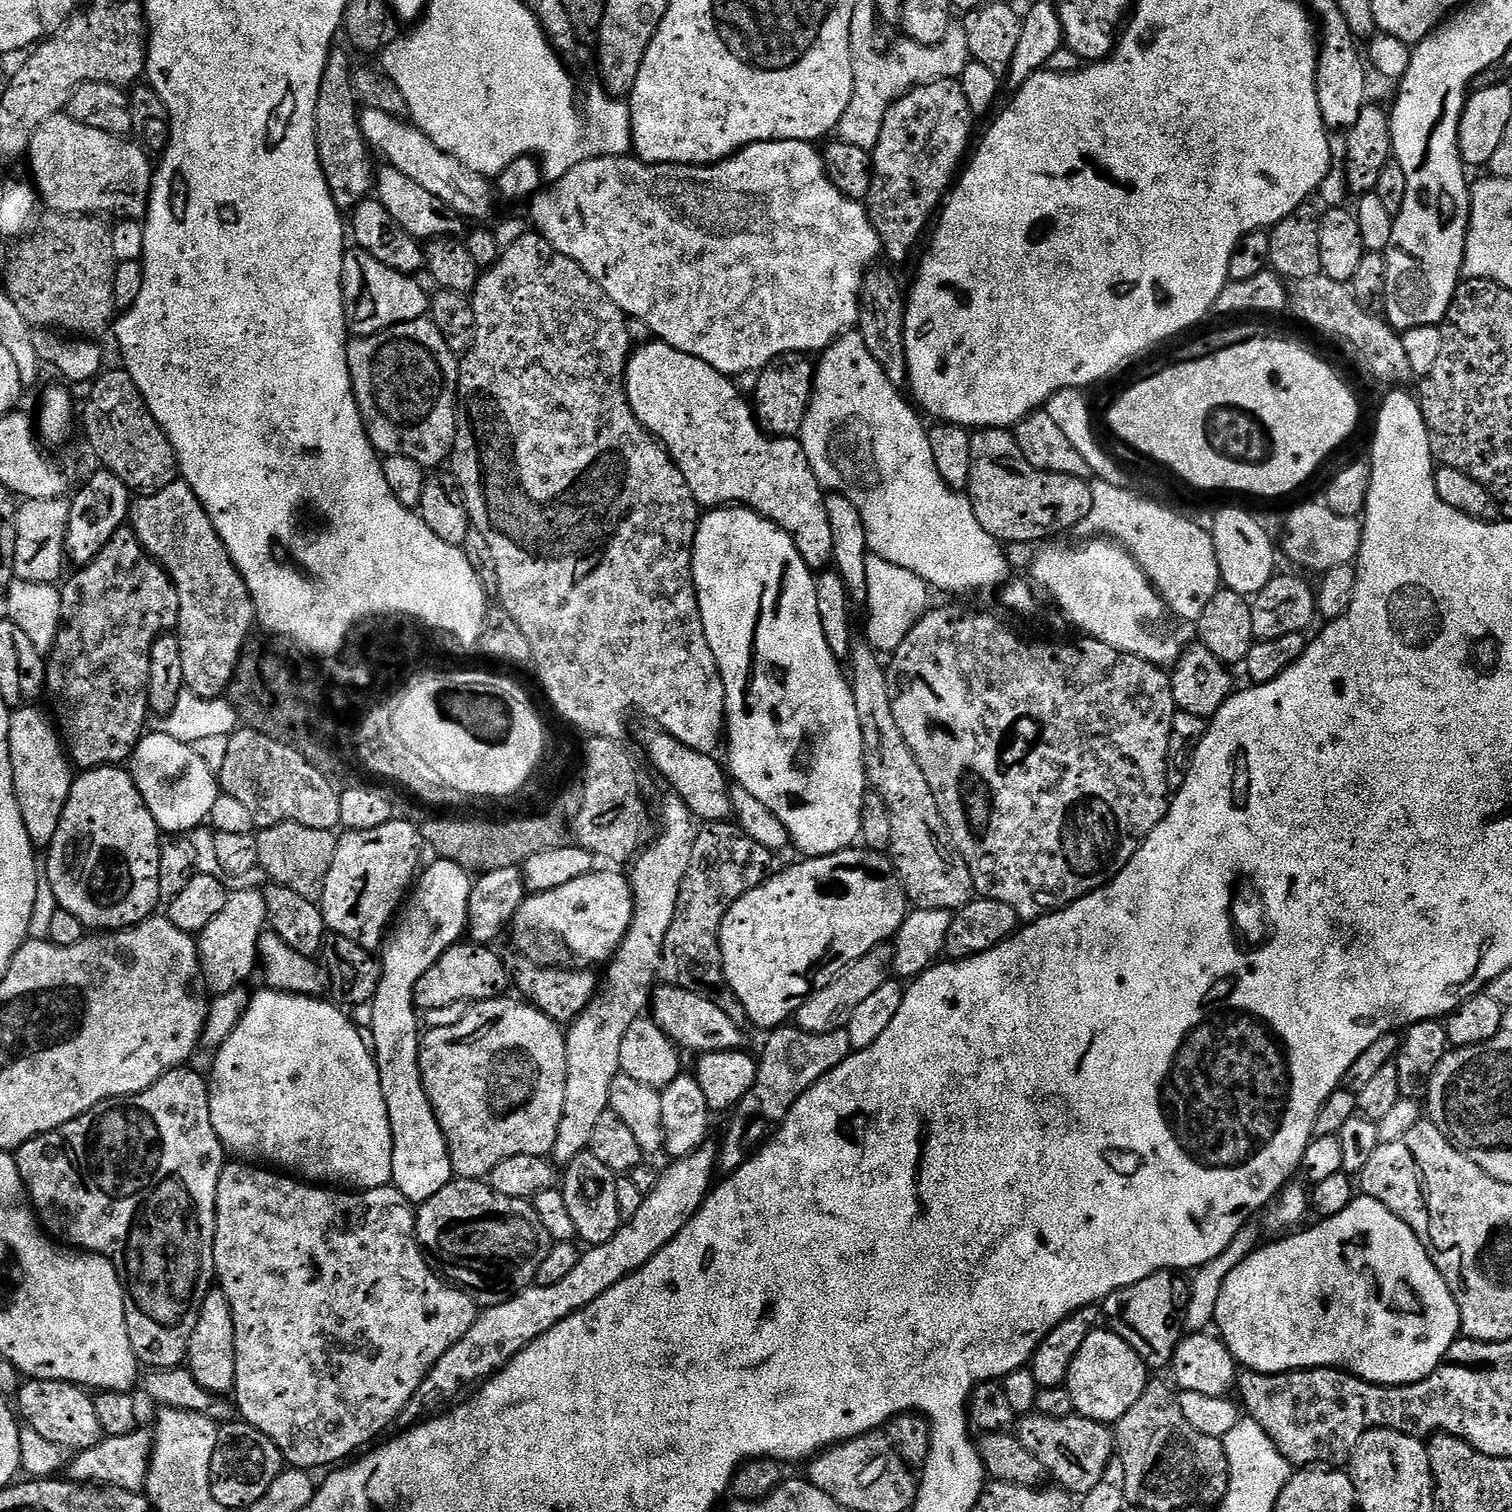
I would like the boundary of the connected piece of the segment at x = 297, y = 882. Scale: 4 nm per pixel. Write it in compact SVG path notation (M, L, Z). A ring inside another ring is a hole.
M284 822L259 829L255 838L258 842L259 871L264 871L271 883L281 884L286 886L286 890L294 890L294 894L302 894L302 898L319 902L326 886L326 874L330 874L330 866L334 862L337 833L330 829L314 830L297 822Z

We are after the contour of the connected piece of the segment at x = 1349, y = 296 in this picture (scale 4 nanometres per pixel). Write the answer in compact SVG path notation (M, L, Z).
M1323 274L1314 278L1302 278L1293 280L1290 284L1290 312L1293 312L1304 324L1309 324L1316 332L1321 332L1328 340L1333 340L1358 367L1380 380L1392 384L1388 386L1408 386L1414 380L1410 370L1410 361L1406 358L1406 346L1404 337L1397 332L1387 320L1379 315L1373 315L1356 300L1351 287L1346 284L1334 282Z

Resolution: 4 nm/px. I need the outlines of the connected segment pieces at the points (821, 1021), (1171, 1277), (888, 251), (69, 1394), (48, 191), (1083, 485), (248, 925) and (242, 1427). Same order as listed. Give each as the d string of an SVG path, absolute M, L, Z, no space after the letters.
M887 943L870 950L870 954L862 954L862 958L858 958L846 971L835 976L826 987L813 992L811 998L797 1010L794 1017L795 1027L801 1028L804 1032L829 1032L847 1028L850 1014L854 1014L856 1007L893 975L893 951L893 945Z
M1161 1270L1134 1282L1130 1286L1111 1292L1102 1301L1106 1324L1117 1332L1142 1358L1149 1369L1167 1369L1176 1356L1176 1347L1185 1335L1183 1320L1187 1318L1187 1304L1191 1300L1189 1281L1183 1280L1176 1270Z
M939 80L912 88L905 96L899 96L890 110L886 110L882 134L878 134L876 147L871 149L872 181L866 207L870 222L880 239L880 251L893 260L893 265L904 264L911 258L912 251L920 240L920 231L928 223L928 227L933 223L950 189L961 175L962 165L973 143L972 123L974 117L966 103L966 94L962 94L959 80Z
M28 1378L20 1385L19 1400L19 1419L42 1438L46 1438L46 1442L54 1442L59 1448L71 1450L73 1453L85 1452L102 1438L98 1413L94 1411L94 1399L81 1385L68 1384L64 1380Z
M67 114L54 118L46 118L42 126L30 138L26 153L28 168L32 171L30 177L39 199L56 212L57 217L70 216L98 216L113 218L112 216L125 216L128 220L143 221L148 215L148 199L152 193L152 178L154 164L150 161L149 153L145 152L135 139L106 134L106 130L94 130L94 126L82 126L82 122L74 122Z
M981 428L972 432L972 441L970 442L970 482L966 489L968 501L972 504L974 514L978 518L978 522L982 522L982 530L986 530L986 534L990 534L994 539L1003 542L1005 545L1010 544L1030 544L1039 545L1041 542L1051 541L1059 532L1068 532L1079 529L1080 523L1086 518L1086 514L1090 514L1090 506L1092 505L1092 486L1091 483L1082 478L1074 478L1066 474L1054 474L1053 472L1043 472L1034 466L1030 466L1030 462L1026 462L1026 458L1022 458L1022 450L1018 450L1018 442L1015 435L1006 428Z
M241 887L233 891L226 902L226 910L206 926L206 930L198 933L198 947L200 949L199 975L204 976L204 984L209 993L219 994L229 992L235 988L247 985L252 971L257 971L258 942L265 932L268 923L266 912L266 898L263 891L255 892L252 888Z
M229 1422L220 1428L218 1446L214 1446L214 1458L210 1462L210 1490L222 1506L230 1510L247 1510L270 1490L270 1486L274 1486L285 1468L286 1461L280 1447L266 1438L262 1430L254 1430L254 1426L243 1422Z

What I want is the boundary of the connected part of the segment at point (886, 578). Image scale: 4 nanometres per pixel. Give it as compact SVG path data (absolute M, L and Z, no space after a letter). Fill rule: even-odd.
M868 555L866 558L866 590L868 591L868 645L881 654L891 654L902 646L902 638L910 634L912 625L924 616L930 607L928 595L930 589L925 580L918 574L910 574L910 570L902 570L902 566L894 566L894 562L886 562L886 558Z

